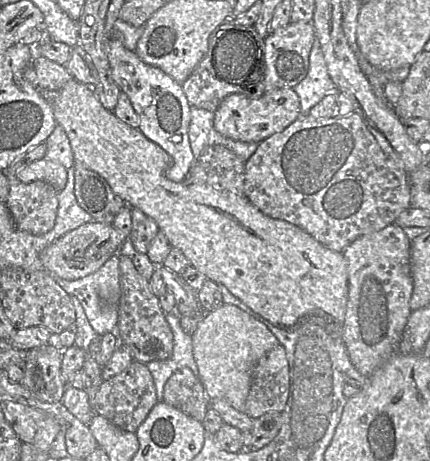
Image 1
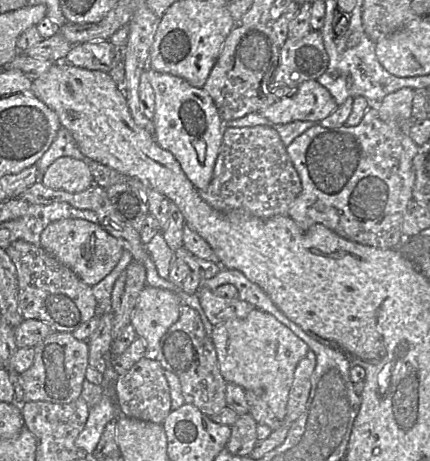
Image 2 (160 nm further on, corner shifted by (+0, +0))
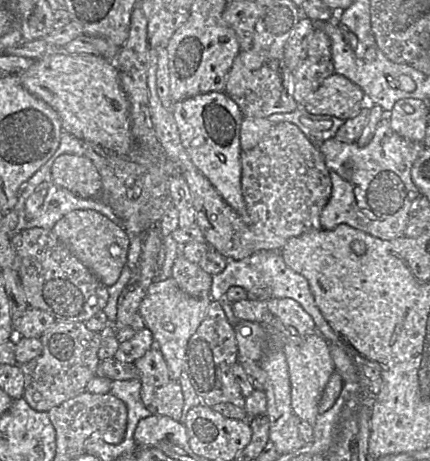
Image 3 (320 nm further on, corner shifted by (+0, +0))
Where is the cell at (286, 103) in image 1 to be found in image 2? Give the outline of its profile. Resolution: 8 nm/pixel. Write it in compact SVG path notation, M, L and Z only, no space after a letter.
M317 80L301 83L293 94L279 98L269 107L259 111L273 126L296 121L321 122L338 104L330 92Z

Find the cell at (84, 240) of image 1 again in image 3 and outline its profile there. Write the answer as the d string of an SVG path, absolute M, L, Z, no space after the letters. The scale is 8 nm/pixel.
M75 210L63 216L51 231L106 287L117 282L126 266L130 246L129 236L121 225L95 211Z

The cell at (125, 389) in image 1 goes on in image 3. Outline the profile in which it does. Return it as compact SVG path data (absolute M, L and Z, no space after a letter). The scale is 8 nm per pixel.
M154 347L135 362L141 382L141 399L152 415L167 416L180 421L184 397L161 351Z

